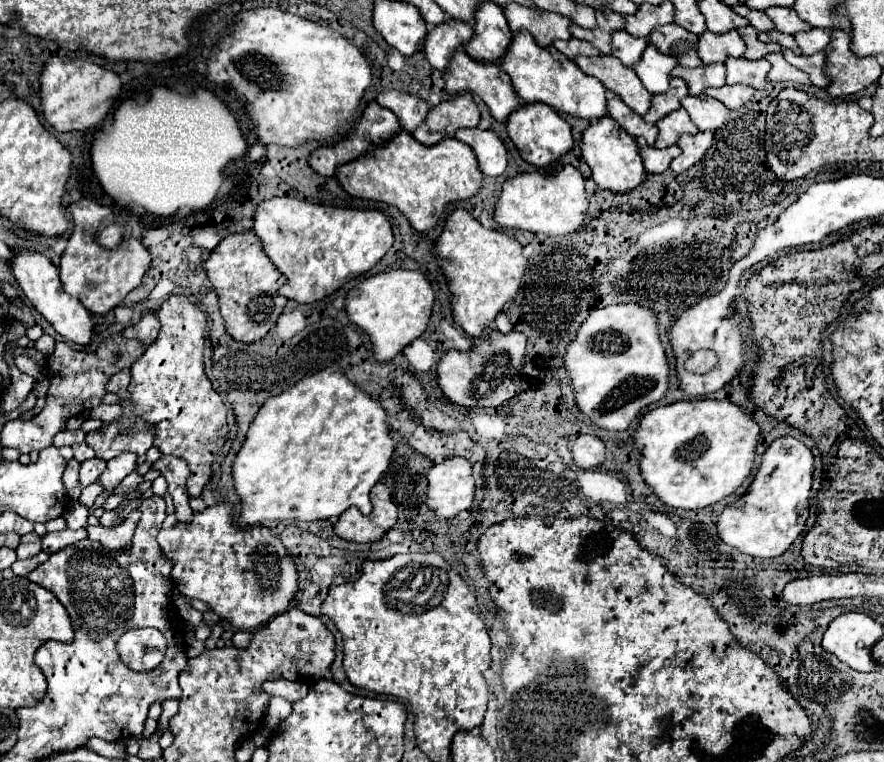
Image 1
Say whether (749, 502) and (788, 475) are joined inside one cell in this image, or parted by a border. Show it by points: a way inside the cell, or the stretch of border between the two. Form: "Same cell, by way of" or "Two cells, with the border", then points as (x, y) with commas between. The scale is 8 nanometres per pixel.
Same cell, by way of (768, 485)

